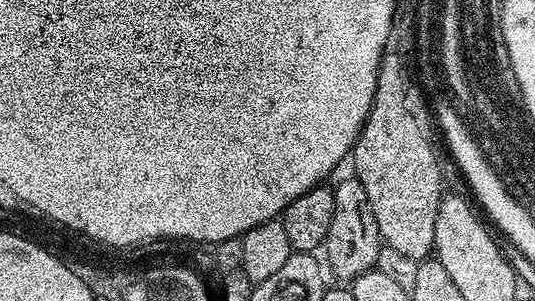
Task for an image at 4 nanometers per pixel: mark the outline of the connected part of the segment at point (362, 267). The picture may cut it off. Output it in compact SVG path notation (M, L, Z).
M349 175L346 181L335 185L333 195L334 215L331 216L330 230L327 231L323 244L324 260L327 262L328 272L333 272L341 280L338 282L352 283L357 276L372 270L378 264L377 256L383 250L383 242L375 223L375 215L371 215L371 203L367 203L367 191L363 191L363 183L359 183L356 176Z

